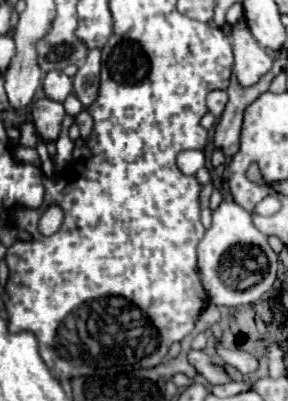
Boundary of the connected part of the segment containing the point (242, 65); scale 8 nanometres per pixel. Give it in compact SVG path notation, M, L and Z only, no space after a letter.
M244 16L232 26L232 50L234 72L244 88L254 86L272 68L272 58L258 46Z

